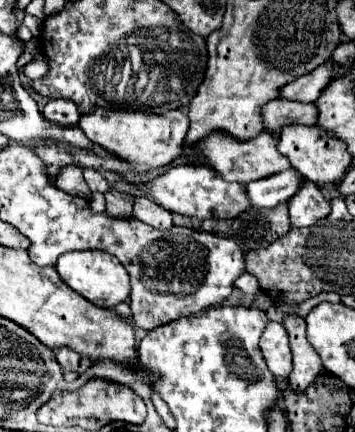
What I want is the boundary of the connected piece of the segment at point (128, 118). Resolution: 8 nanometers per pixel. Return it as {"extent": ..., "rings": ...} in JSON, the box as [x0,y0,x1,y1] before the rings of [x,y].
{"extent":[79,108,189,170],"rings":[[[93,108],[83,114],[79,120],[81,130],[89,140],[109,148],[109,152],[117,152],[123,160],[135,162],[137,170],[151,170],[165,164],[171,164],[181,154],[181,144],[189,130],[189,118],[185,110],[169,110],[167,114],[153,112],[127,112],[127,110],[105,110]]]}

